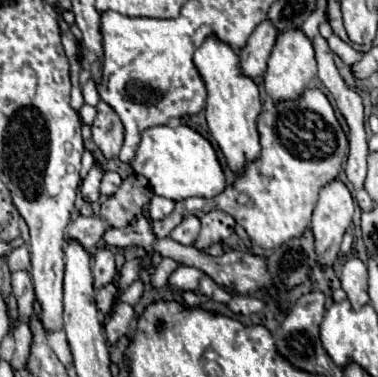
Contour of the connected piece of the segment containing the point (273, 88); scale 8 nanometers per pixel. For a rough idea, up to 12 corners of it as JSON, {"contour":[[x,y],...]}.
{"contour":[[278,35],[264,73],[272,101],[300,99],[316,77],[310,39]]}

